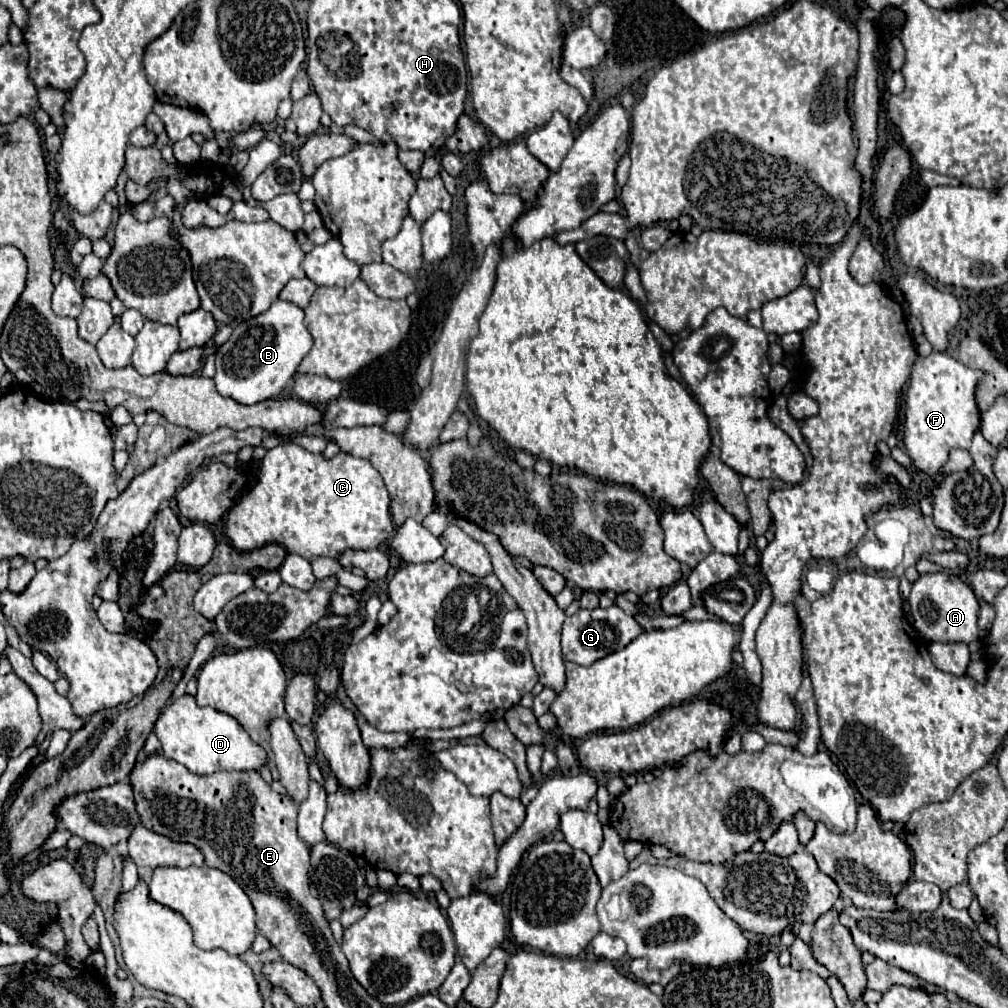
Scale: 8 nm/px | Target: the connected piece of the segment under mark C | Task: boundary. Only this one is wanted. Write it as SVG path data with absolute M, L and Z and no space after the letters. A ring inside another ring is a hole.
M284 442L266 452L258 464L258 482L228 510L226 536L240 552L250 552L266 544L280 544L286 548L286 552L300 554L306 560L312 556L336 558L338 552L344 552L346 548L378 548L378 544L384 542L394 530L388 508L388 490L368 460L352 458L344 452L326 460L322 454L312 454L300 444Z

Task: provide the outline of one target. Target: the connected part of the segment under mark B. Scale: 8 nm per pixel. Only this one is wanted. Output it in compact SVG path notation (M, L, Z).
M276 300L272 306L240 322L230 340L216 350L216 390L224 398L232 398L240 404L256 404L278 396L294 378L302 358L312 348L312 336L304 326L304 310L292 302Z

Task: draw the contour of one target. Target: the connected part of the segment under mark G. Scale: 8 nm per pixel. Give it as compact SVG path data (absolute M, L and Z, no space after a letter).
M618 606L596 608L596 610L580 608L574 616L568 616L562 624L562 658L580 666L590 666L596 660L616 650L622 650L642 632L644 630L638 626L638 622L630 614L624 614Z

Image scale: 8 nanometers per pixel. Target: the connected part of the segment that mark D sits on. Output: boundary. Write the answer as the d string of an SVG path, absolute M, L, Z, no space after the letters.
M184 694L180 700L168 704L162 710L154 732L162 742L164 756L184 764L192 774L198 776L210 776L220 770L258 772L262 766L270 764L266 750L256 744L232 716L226 716L216 710L200 710L196 700L188 694Z

